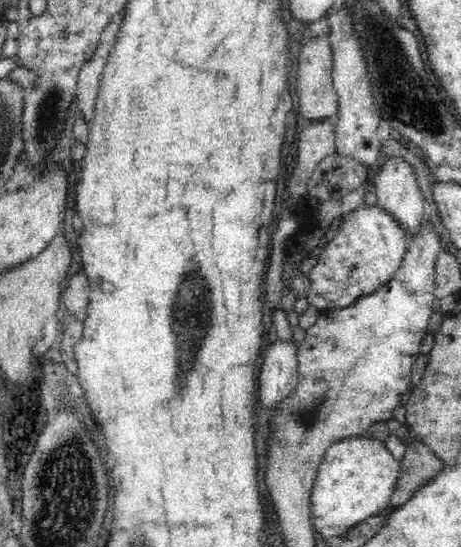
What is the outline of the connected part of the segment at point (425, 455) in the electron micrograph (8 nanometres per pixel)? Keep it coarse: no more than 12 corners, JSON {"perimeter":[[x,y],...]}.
{"perimeter":[[421,441],[400,460],[389,509],[405,503],[445,464]]}

